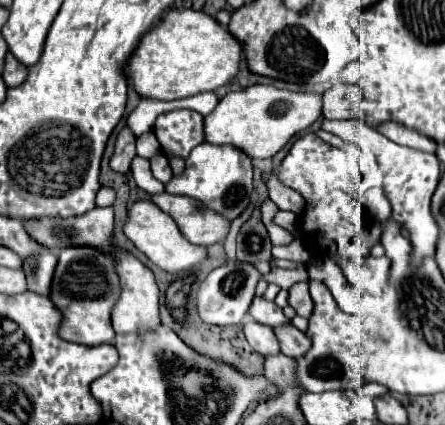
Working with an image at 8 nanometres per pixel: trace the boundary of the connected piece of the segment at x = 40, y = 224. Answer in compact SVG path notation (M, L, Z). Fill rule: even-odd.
M96 207L80 217L48 219L48 221L24 221L28 233L50 249L62 249L72 245L92 245L104 251L112 247L114 211L112 207Z

